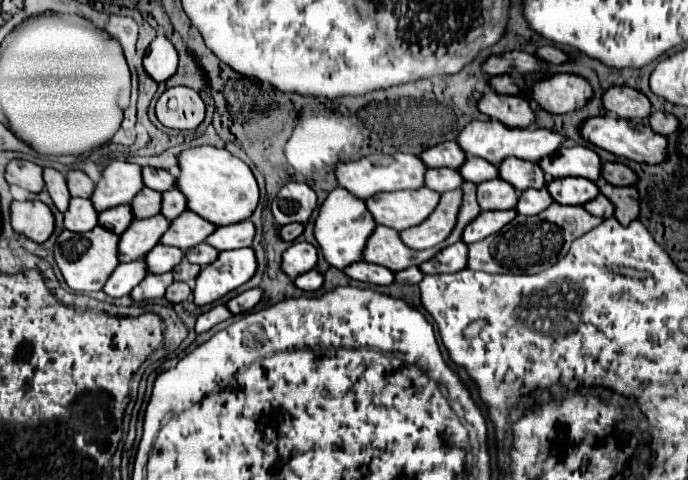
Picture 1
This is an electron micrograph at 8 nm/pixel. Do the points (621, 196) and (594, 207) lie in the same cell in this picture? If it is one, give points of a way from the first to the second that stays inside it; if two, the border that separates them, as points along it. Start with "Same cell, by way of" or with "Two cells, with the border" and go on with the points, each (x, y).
Two cells, with the border (599, 193), (605, 195), (612, 202), (614, 208), (614, 216)

